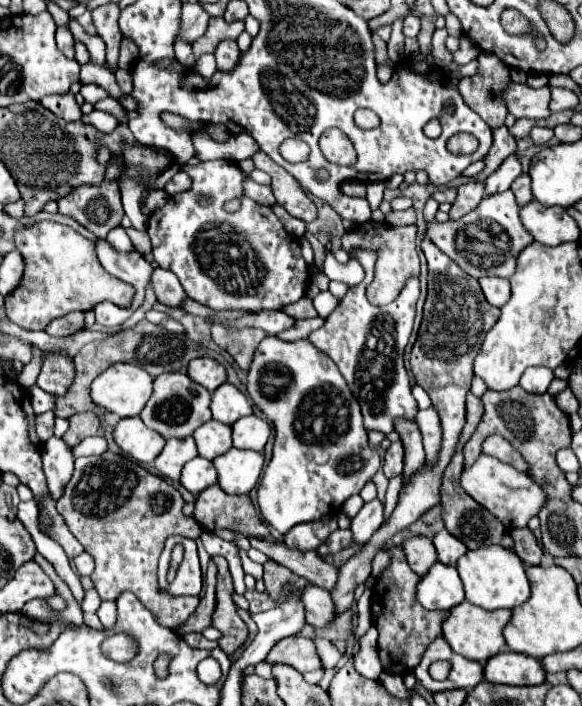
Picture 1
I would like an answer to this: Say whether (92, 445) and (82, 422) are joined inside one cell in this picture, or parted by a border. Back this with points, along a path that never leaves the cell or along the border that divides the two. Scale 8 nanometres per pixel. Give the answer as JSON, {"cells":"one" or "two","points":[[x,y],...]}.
{"cells":"two","points":[[71,448],[73,448],[76,444],[79,444],[83,439],[86,439],[87,437],[103,436]]}

